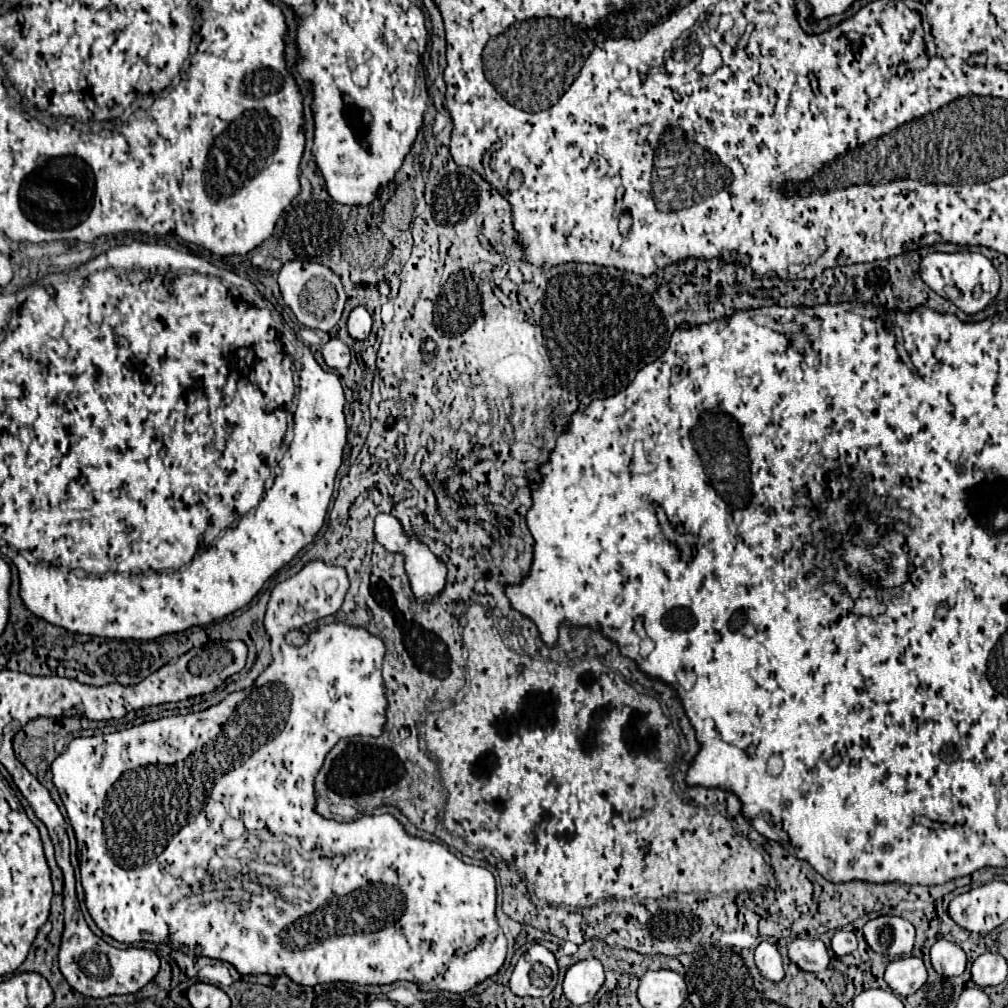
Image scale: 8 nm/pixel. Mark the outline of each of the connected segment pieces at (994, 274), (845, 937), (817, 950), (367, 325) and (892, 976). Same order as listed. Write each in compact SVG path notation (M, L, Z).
M933 252L927 254L921 260L921 268L919 268L921 280L935 290L939 296L945 296L945 286L955 286L959 290L959 298L951 300L957 308L961 308L965 314L977 314L981 310L985 310L997 296L999 292L999 272L995 270L995 266L977 252L957 252L957 254L943 254L943 252Z
M837 930L833 940L831 940L831 948L837 956L845 956L851 954L857 948L857 938L853 932L845 932L845 930Z
M793 940L787 948L787 956L805 972L821 972L829 966L829 954L821 940Z
M357 306L351 314L349 314L349 322L347 322L349 334L355 340L365 340L371 332L371 316L363 306Z
M899 958L889 962L885 970L885 982L897 996L909 996L917 992L927 980L927 970L921 958Z

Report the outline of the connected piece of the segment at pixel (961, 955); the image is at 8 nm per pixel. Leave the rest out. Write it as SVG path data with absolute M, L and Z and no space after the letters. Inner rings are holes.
M937 940L931 946L931 966L935 968L937 974L959 976L959 974L963 974L965 964L967 964L965 952L957 944L953 944L949 940Z

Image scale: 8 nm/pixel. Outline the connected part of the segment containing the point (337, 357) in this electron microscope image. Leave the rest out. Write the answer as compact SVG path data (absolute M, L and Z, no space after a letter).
M331 338L331 340L323 346L321 354L323 354L325 364L327 364L331 370L337 370L337 372L345 370L345 368L349 366L349 362L351 362L349 346L343 344L339 338Z

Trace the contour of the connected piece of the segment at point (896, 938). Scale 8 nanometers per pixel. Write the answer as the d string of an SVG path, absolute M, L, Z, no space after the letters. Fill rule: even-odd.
M879 916L869 920L863 926L863 934L867 944L887 956L907 956L913 950L915 928L909 920L899 916Z

